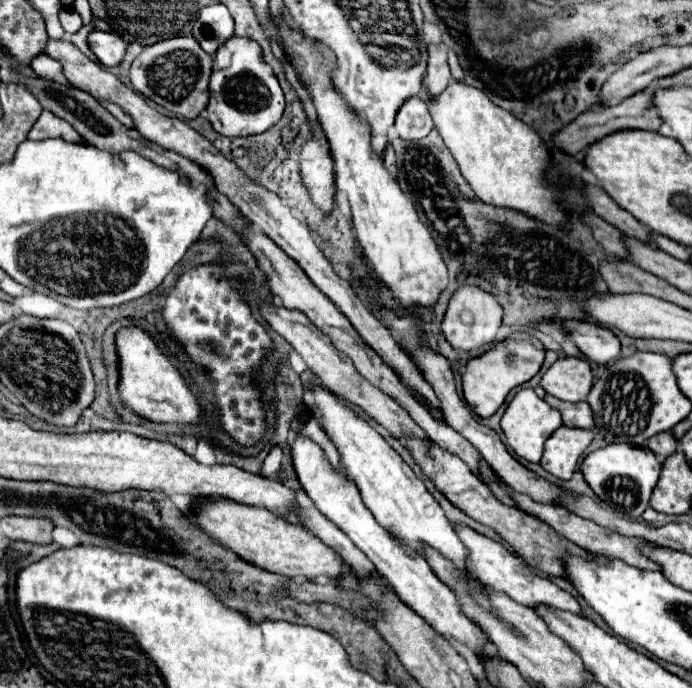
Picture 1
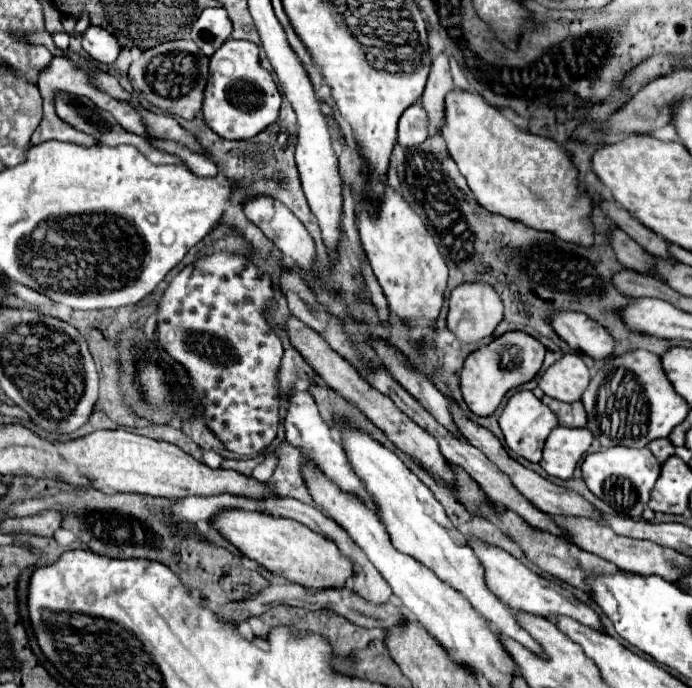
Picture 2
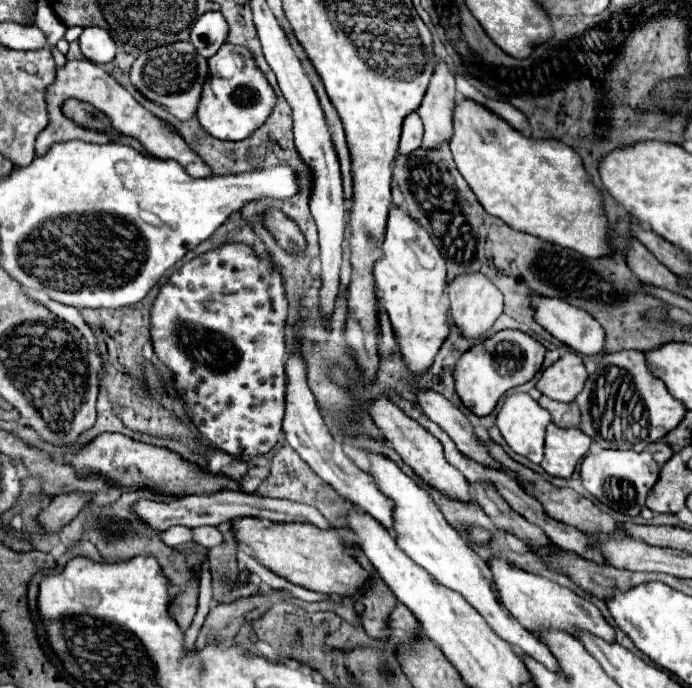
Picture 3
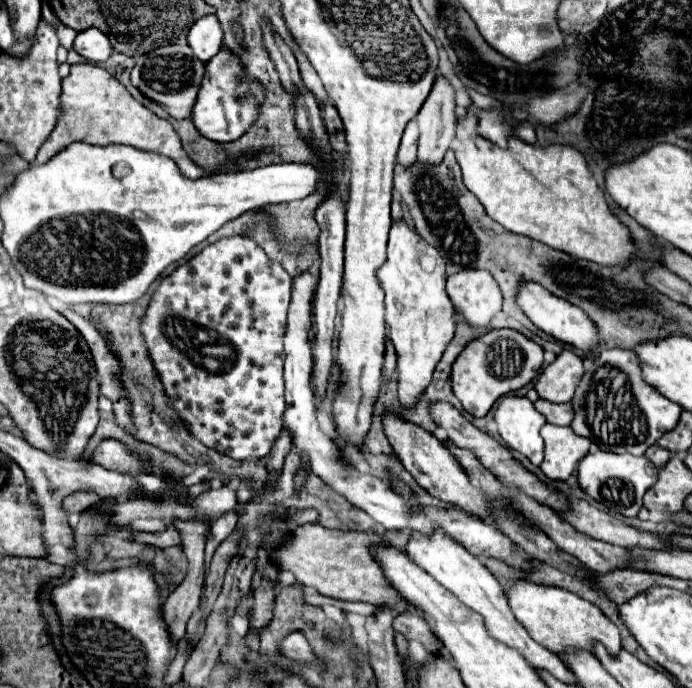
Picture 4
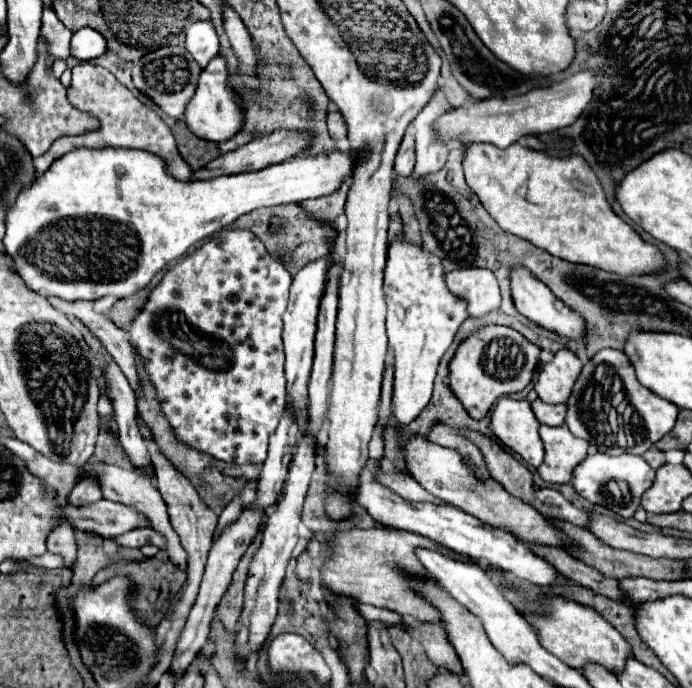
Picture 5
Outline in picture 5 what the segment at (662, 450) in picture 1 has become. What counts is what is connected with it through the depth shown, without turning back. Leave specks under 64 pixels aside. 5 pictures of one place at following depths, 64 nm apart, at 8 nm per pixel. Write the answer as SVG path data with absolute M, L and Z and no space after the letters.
M650 448L650 450L644 454L644 460L656 470L656 468L660 468L660 466L666 462L666 454L660 452L660 450L656 450L656 448Z

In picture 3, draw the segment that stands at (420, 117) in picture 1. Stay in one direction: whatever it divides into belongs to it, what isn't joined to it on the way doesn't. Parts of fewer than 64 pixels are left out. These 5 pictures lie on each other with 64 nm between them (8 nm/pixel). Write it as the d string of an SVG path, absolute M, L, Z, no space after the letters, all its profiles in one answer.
M418 112L408 114L402 124L402 136L400 136L400 154L412 154L420 146L420 138L424 136L424 124L420 122Z

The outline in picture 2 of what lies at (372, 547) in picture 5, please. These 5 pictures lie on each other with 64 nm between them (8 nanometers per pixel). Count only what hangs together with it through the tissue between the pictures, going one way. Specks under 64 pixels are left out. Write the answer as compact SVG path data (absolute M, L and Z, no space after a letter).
M220 510L216 518L212 518L210 526L234 544L246 558L256 560L272 574L284 574L290 582L308 588L330 588L344 586L352 576L352 564L340 554L336 544L296 520L250 510Z

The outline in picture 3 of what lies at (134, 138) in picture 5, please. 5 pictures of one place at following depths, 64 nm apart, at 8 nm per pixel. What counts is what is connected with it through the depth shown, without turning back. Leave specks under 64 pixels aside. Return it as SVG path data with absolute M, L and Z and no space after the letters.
M68 60L64 66L56 68L56 82L52 82L52 86L48 86L48 126L36 136L36 152L38 154L44 154L56 142L68 142L68 140L84 140L84 142L92 142L92 144L108 142L106 134L98 134L92 130L80 128L78 124L74 124L72 120L62 116L60 106L70 96L90 102L94 108L98 108L112 120L114 130L118 130L120 134L138 138L144 144L144 148L150 150L150 154L154 154L158 158L172 158L172 160L180 162L190 176L206 178L208 174L212 174L212 170L208 170L208 166L204 166L204 162L200 162L200 158L196 158L196 154L192 154L192 150L188 150L188 144L178 134L174 134L160 118L156 118L146 108L142 108L112 76L108 76L98 64L94 64L90 60Z

